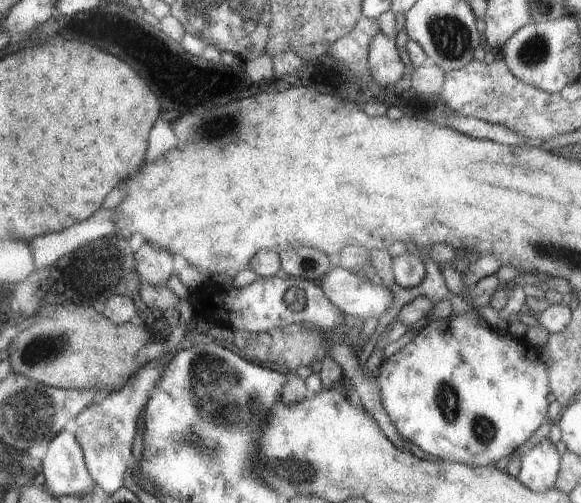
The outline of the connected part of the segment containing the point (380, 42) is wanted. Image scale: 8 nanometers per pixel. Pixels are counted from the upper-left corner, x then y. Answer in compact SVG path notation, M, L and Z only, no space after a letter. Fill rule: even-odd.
M377 32L367 45L367 63L371 78L377 85L391 87L403 77L404 65L399 60L394 39Z

